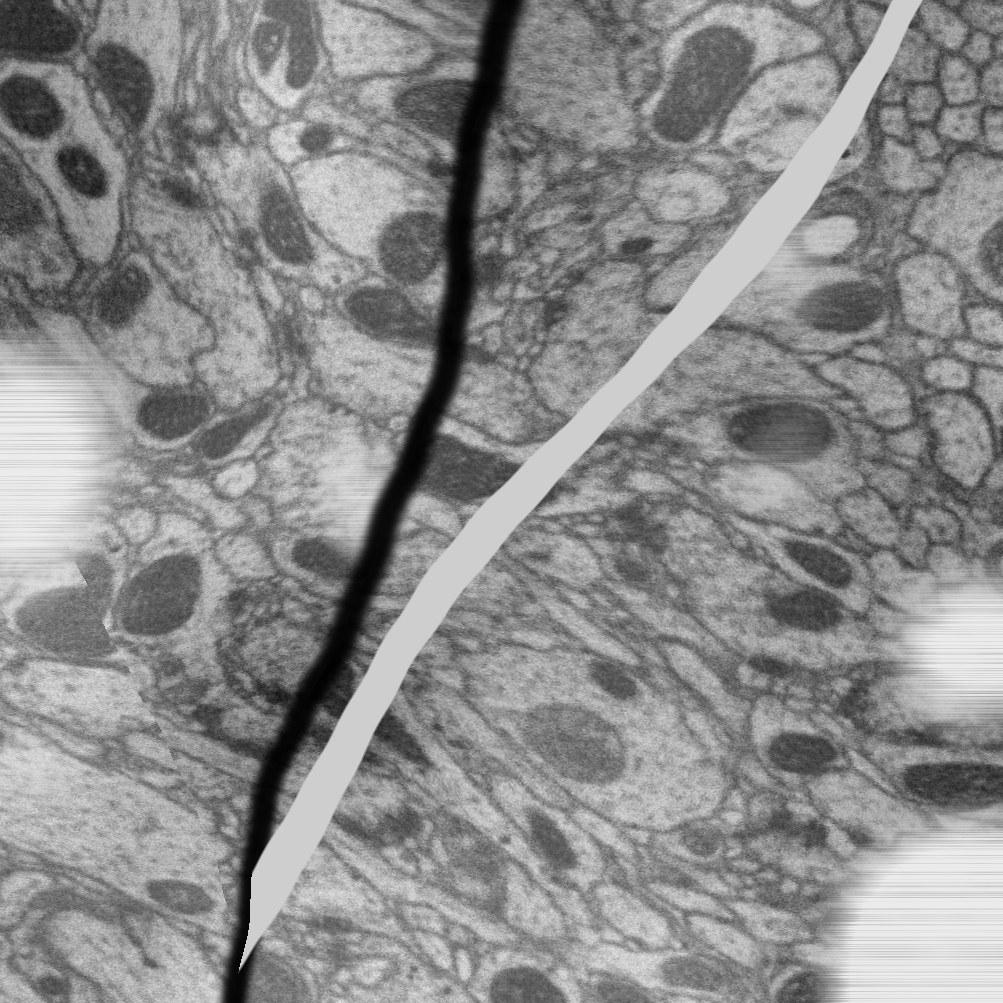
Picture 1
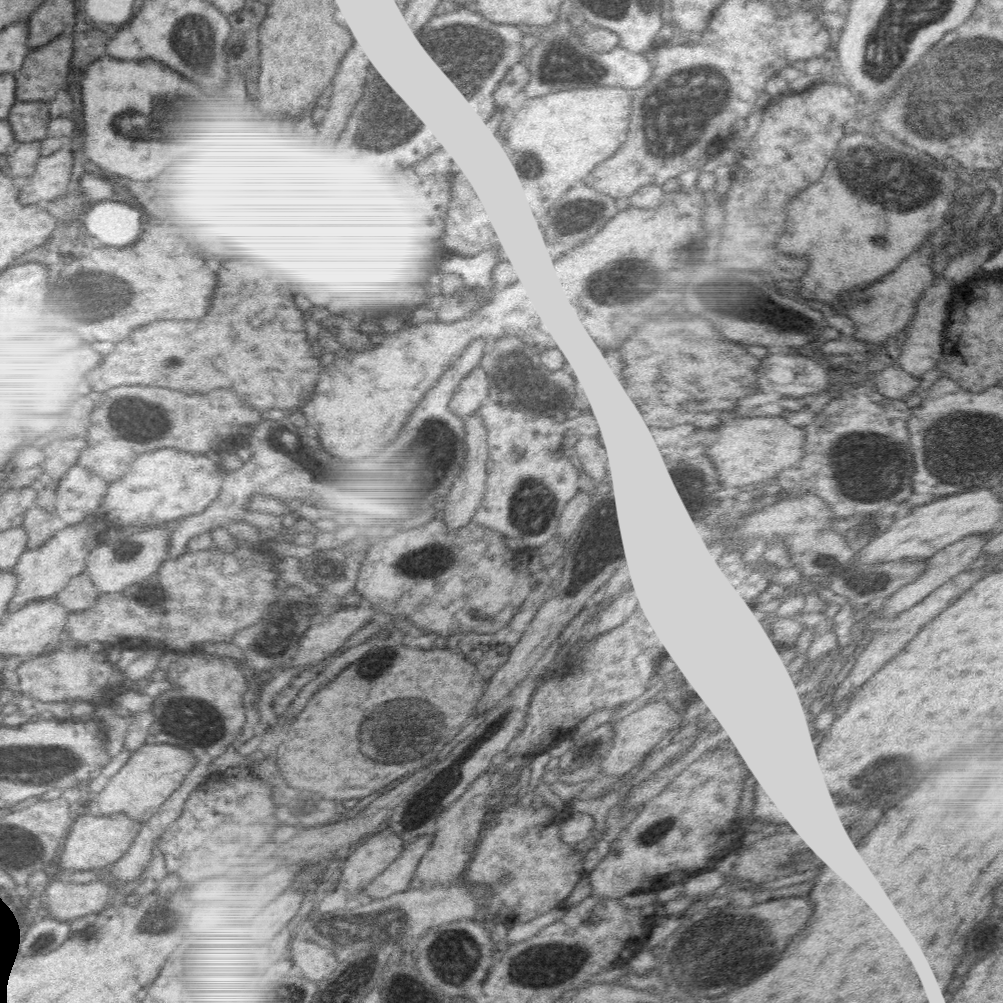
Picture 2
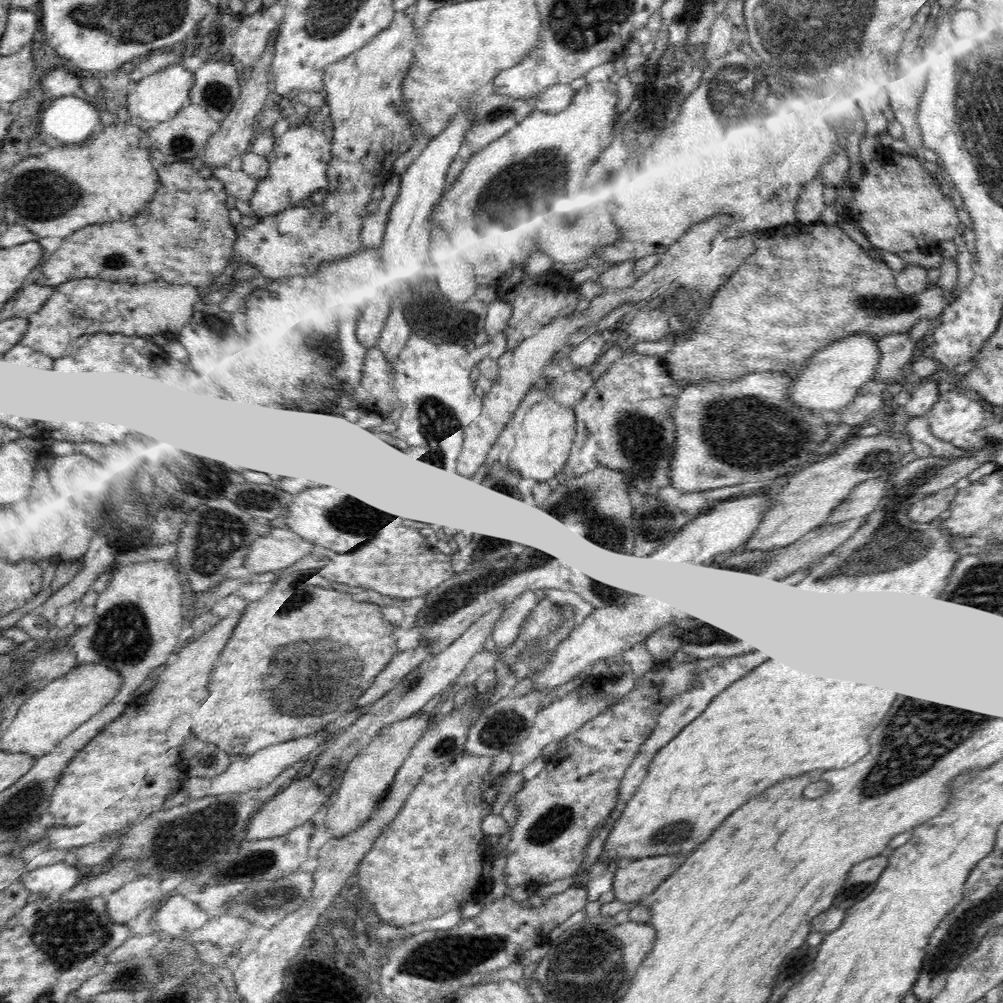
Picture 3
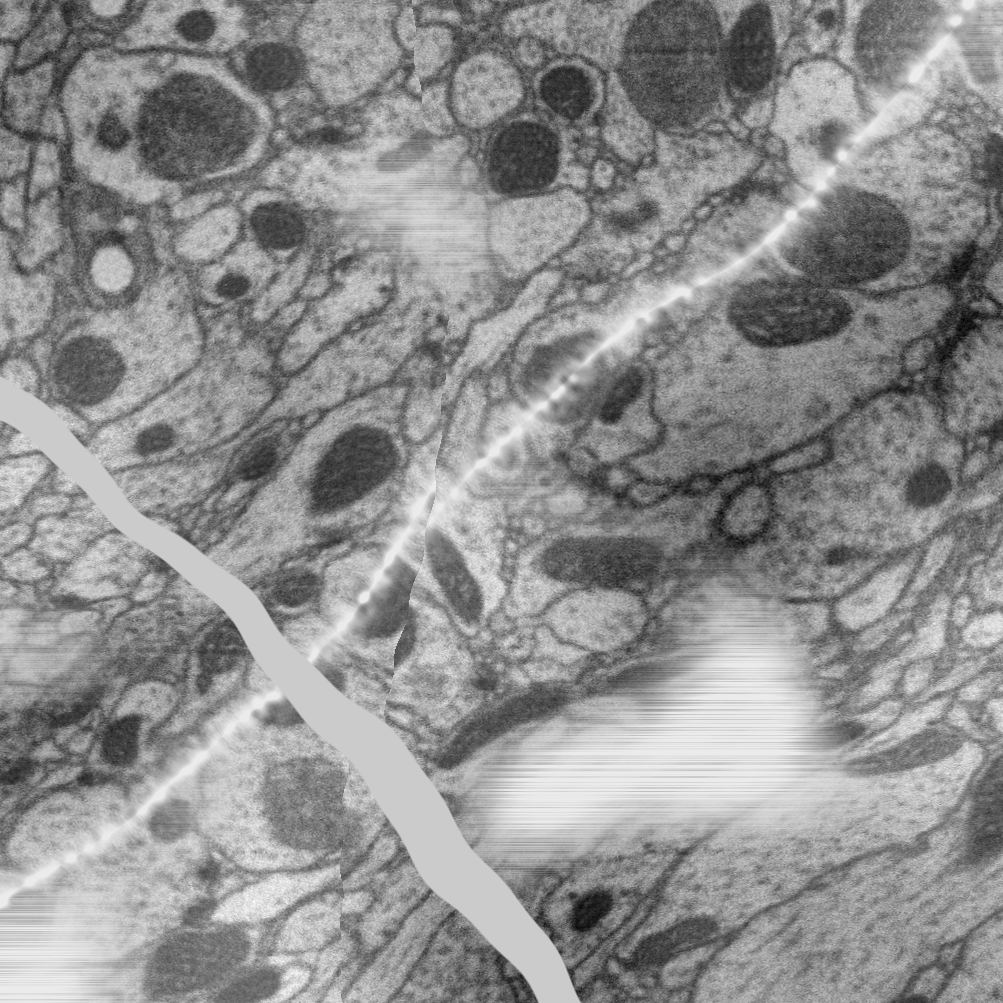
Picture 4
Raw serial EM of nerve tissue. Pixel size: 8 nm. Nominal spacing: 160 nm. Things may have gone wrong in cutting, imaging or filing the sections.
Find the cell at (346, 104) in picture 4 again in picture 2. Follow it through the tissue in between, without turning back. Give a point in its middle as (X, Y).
(299, 49)

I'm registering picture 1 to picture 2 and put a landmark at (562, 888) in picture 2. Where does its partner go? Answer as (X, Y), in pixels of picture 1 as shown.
(410, 917)

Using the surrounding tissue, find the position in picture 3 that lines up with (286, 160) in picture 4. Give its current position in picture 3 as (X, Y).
(217, 26)

